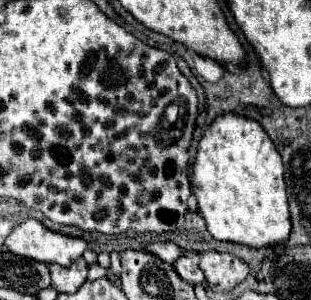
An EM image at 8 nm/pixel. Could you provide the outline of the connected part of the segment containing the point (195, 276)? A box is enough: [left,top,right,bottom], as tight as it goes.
[174,252,206,284]

